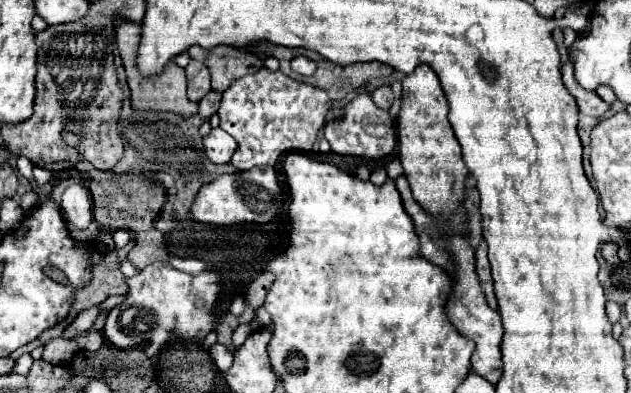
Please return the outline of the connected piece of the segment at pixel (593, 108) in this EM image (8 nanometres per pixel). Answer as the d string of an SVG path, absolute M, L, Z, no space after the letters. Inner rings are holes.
M567 61L567 65L563 67L563 83L565 83L565 87L569 89L569 93L577 99L577 107L579 107L581 113L591 115L591 117L603 117L603 115L607 113L609 105L607 105L597 93L583 89L583 87L575 81L575 77L573 77L573 65L571 65L569 61Z

